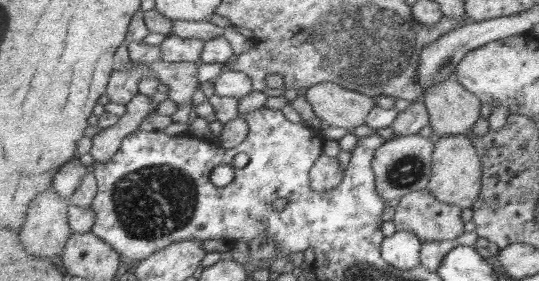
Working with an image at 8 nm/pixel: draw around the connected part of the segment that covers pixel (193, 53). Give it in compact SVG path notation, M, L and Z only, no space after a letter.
M170 34L159 46L162 60L168 62L197 62L206 40L200 38L184 38Z

